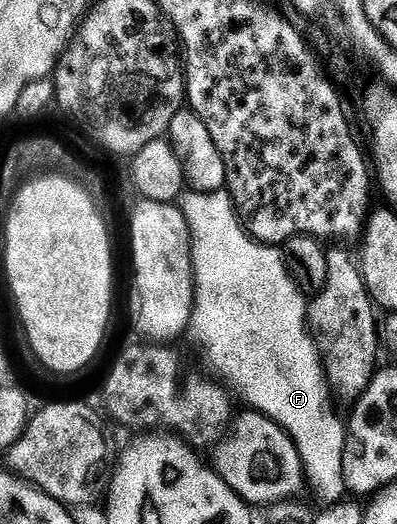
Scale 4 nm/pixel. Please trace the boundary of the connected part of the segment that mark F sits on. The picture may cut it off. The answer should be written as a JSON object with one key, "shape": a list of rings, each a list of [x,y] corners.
{"shape":[[[189,191],[180,198],[179,208],[185,222],[189,224],[193,242],[191,333],[197,336],[198,343],[205,348],[205,357],[210,367],[218,373],[216,376],[230,390],[238,389],[245,396],[246,406],[256,409],[258,413],[267,414],[289,434],[301,456],[308,488],[313,488],[318,499],[325,501],[321,503],[342,500],[347,493],[343,479],[343,447],[347,425],[343,417],[329,409],[331,382],[323,354],[307,320],[307,297],[301,294],[302,286],[298,278],[291,272],[280,248],[257,241],[245,230],[237,206],[228,192]]]}

